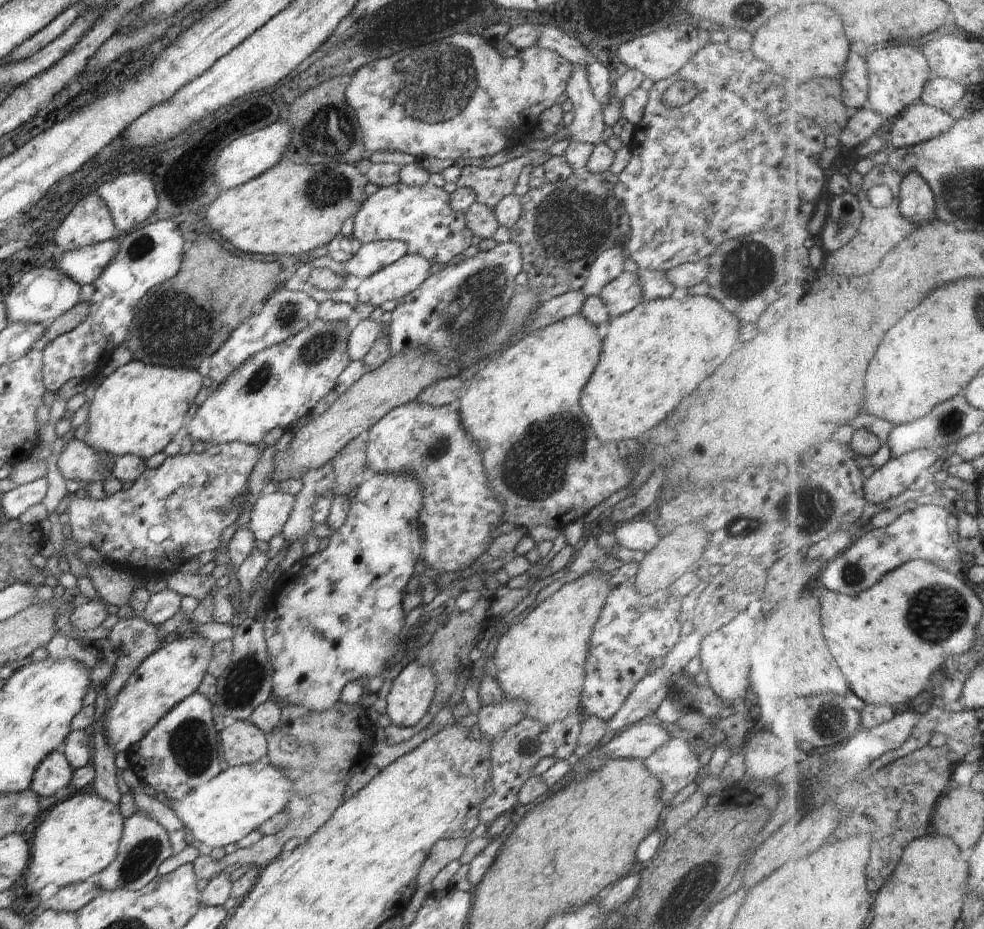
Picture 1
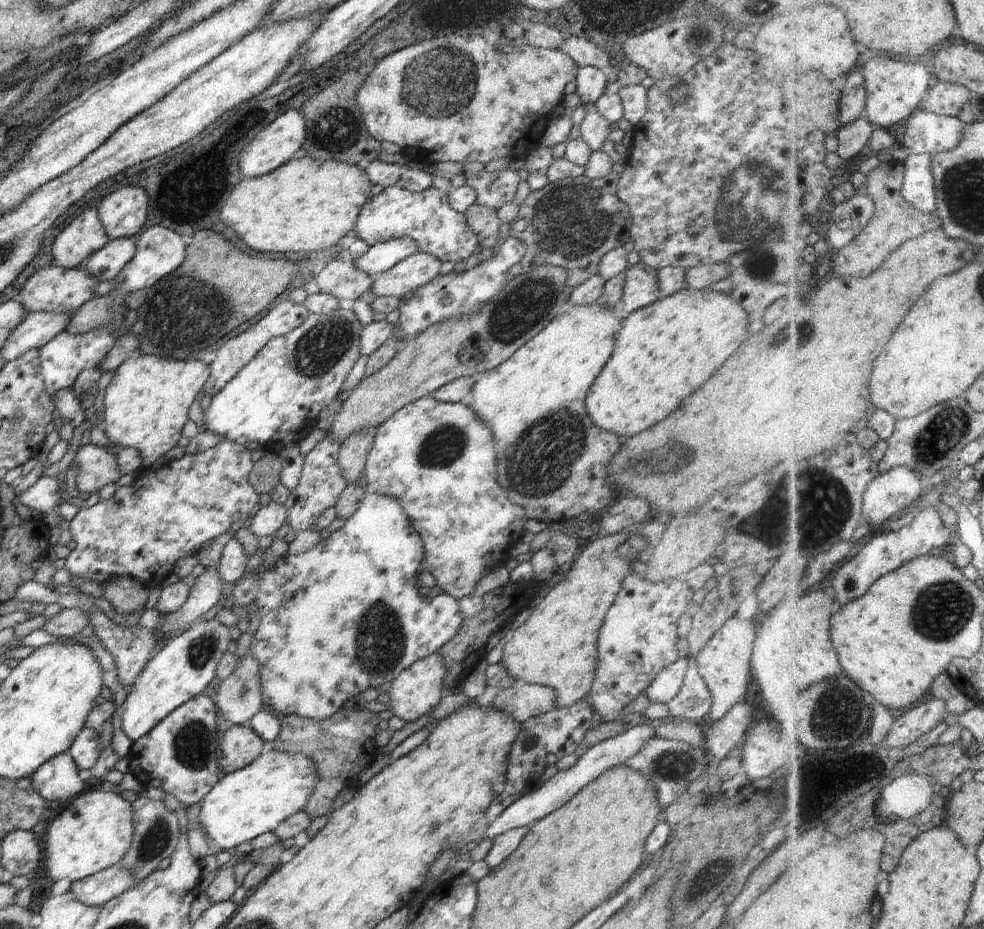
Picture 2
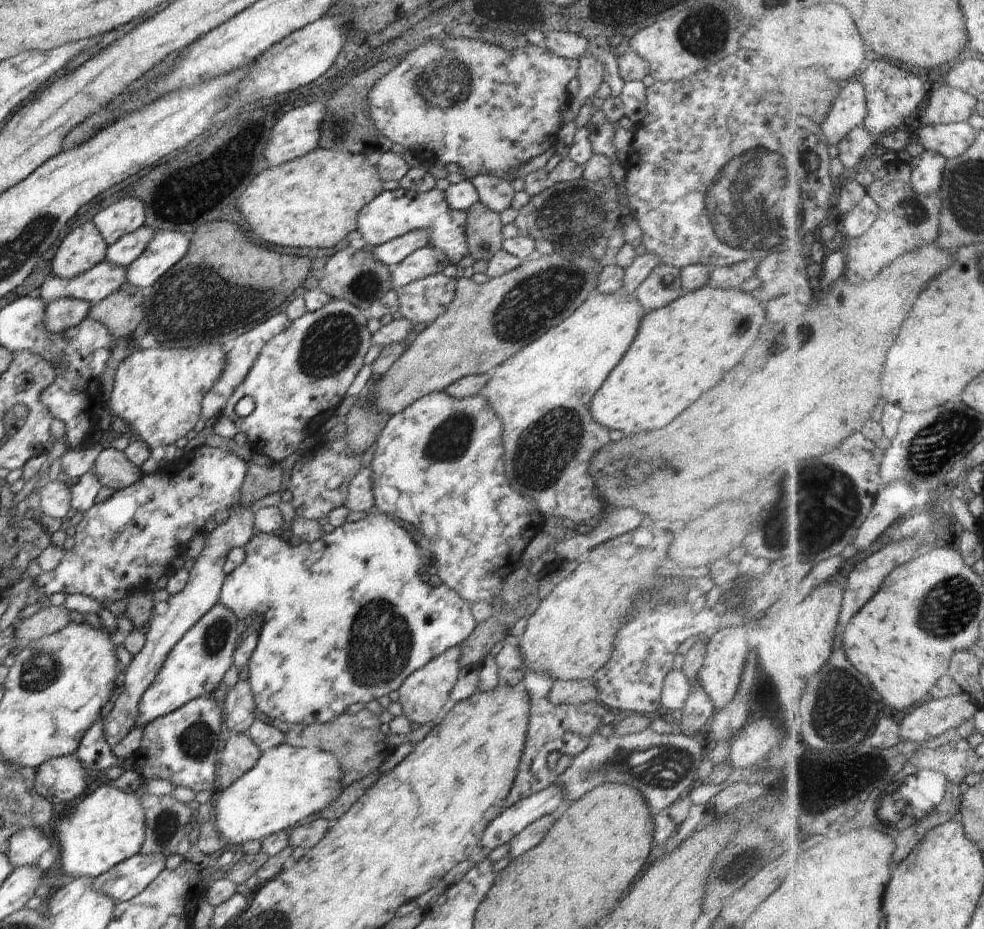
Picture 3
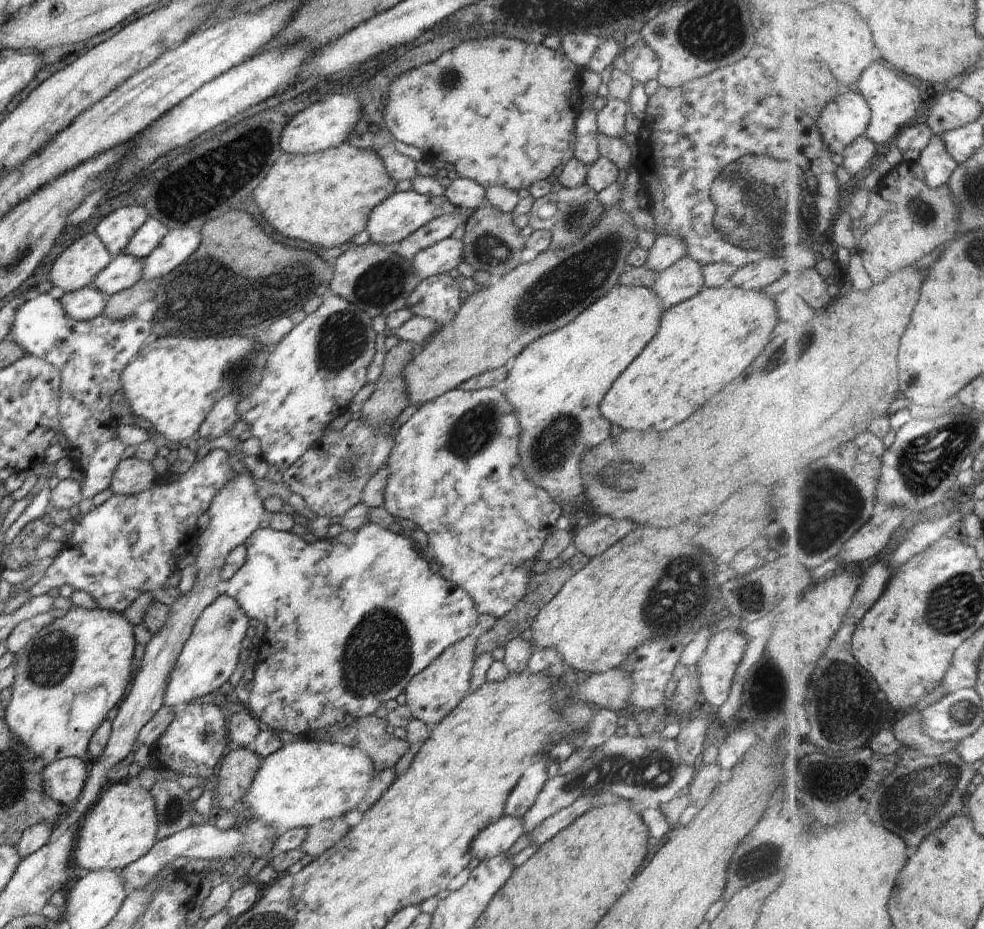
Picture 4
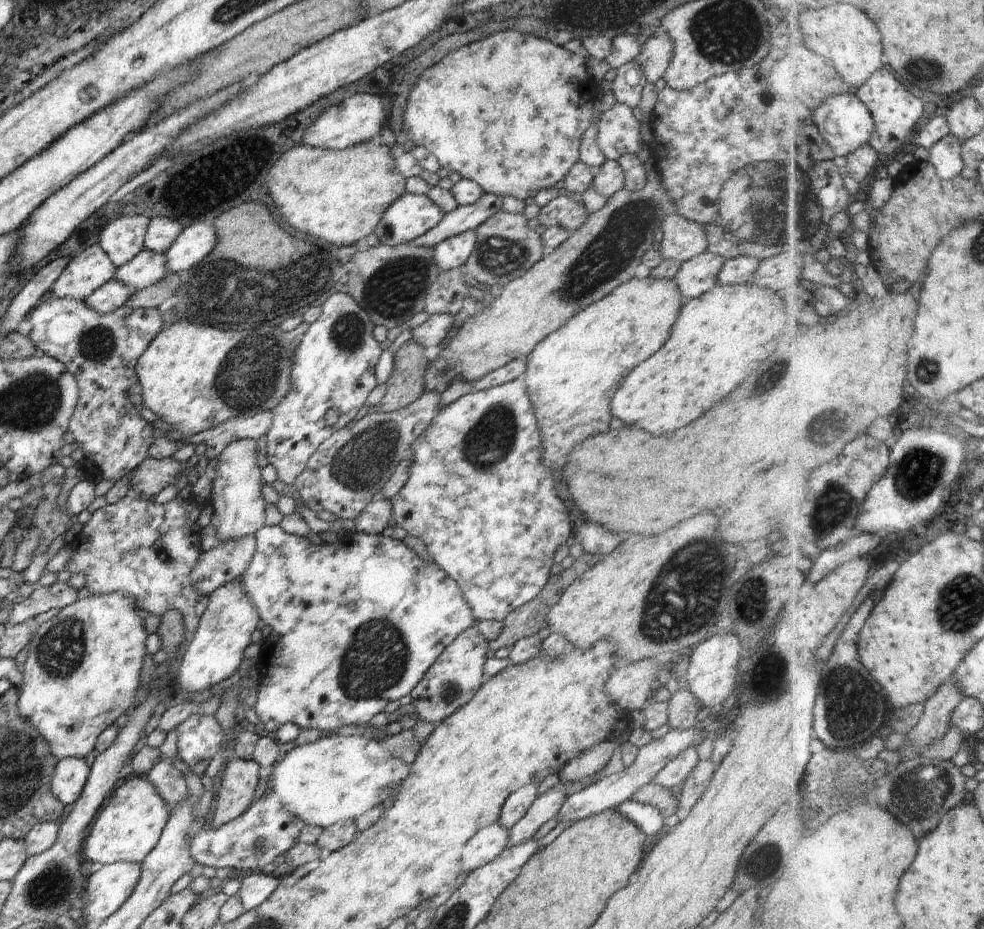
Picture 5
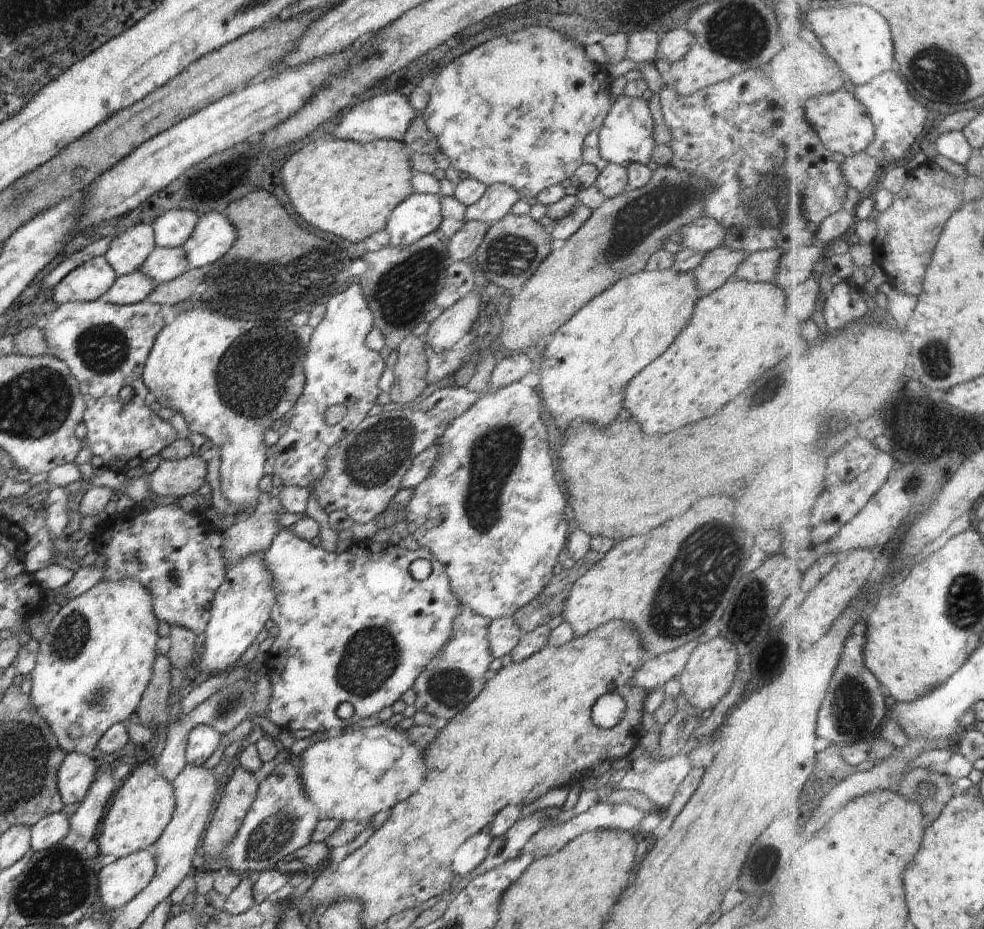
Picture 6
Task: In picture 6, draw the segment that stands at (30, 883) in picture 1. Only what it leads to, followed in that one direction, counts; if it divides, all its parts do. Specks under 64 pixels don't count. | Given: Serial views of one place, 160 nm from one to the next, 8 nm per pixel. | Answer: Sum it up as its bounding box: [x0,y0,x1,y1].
[96,760,175,859]

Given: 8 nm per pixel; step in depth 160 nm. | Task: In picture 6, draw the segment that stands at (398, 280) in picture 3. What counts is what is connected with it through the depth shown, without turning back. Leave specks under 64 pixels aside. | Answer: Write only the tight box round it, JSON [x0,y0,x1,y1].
[447,220,490,261]

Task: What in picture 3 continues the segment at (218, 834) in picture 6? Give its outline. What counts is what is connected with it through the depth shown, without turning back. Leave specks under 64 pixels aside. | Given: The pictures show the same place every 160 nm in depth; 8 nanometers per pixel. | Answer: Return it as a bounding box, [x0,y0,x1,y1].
[216,730,261,790]

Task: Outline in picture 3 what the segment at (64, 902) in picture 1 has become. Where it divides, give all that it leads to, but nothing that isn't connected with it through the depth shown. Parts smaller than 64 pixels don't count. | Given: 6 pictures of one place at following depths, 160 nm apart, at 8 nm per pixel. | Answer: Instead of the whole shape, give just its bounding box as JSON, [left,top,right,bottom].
[93,853,166,903]

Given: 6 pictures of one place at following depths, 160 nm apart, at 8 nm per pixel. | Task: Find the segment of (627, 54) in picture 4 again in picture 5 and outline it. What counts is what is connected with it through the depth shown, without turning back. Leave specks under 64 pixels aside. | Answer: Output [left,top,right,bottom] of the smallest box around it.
[634,32,673,83]

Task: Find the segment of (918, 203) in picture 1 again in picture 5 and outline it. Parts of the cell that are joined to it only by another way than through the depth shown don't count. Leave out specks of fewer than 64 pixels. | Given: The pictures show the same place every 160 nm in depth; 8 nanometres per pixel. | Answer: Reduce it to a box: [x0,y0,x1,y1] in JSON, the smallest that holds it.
[930,133,968,180]

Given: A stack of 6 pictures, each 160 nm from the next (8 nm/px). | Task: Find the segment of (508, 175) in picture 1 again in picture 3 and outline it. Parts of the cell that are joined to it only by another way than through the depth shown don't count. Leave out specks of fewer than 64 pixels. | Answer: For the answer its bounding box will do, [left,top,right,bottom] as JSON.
[471,175,515,214]

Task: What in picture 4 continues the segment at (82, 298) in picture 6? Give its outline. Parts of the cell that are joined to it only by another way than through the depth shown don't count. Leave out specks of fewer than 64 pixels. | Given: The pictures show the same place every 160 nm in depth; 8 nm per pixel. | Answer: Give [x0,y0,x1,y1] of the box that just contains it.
[50,233,112,293]

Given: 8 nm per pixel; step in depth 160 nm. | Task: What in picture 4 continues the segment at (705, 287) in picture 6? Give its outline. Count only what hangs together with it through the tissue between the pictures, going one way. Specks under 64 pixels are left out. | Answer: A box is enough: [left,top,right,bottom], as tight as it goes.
[654,255,704,310]

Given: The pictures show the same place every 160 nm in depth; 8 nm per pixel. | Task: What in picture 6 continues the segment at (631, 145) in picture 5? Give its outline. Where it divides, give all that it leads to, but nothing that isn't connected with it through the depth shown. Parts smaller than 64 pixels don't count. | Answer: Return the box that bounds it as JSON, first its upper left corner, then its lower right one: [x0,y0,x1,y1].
[598,94,657,169]

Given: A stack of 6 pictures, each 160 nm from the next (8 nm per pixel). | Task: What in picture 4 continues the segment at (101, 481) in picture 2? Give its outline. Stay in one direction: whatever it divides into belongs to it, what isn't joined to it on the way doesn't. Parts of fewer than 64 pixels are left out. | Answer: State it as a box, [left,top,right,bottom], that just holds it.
[109,457,163,495]

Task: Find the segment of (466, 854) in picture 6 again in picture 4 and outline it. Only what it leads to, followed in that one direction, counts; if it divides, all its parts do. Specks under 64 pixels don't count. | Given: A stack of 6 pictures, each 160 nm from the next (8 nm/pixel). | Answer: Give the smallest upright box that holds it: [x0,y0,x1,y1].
[470,814,522,861]

